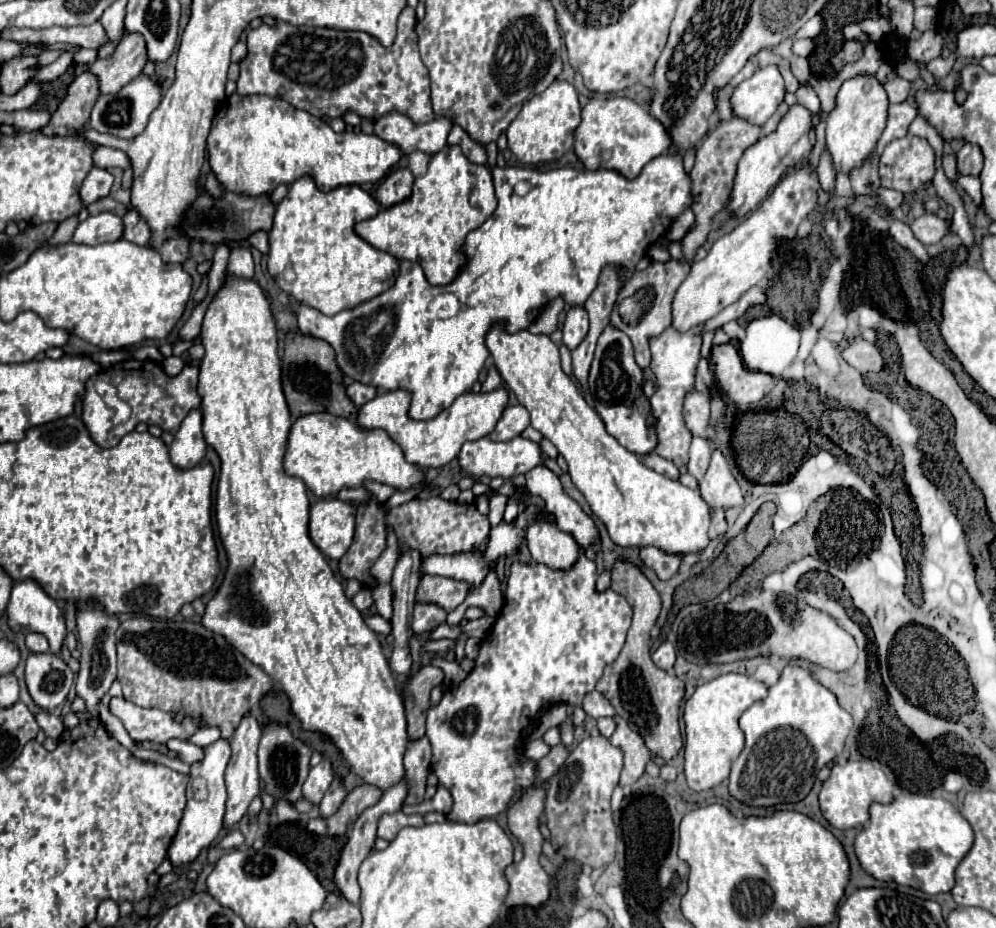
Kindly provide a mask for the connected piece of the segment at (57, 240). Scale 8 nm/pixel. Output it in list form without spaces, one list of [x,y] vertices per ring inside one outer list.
[[[77,214],[75,216],[69,216],[67,220],[63,220],[59,224],[59,228],[55,230],[53,238],[49,240],[49,244],[67,244],[67,242],[71,242],[71,236],[73,236],[73,230],[77,228],[77,224],[79,224]]]

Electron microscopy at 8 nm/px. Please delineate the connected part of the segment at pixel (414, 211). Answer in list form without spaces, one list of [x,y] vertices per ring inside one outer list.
[[[447,146],[445,152],[437,152],[429,160],[427,172],[415,178],[413,194],[409,198],[389,208],[381,208],[375,218],[359,222],[355,232],[373,248],[383,250],[397,260],[419,262],[429,284],[445,286],[457,276],[465,262],[465,256],[461,254],[465,236],[481,226],[495,208],[497,198],[487,166],[469,162],[459,146]]]

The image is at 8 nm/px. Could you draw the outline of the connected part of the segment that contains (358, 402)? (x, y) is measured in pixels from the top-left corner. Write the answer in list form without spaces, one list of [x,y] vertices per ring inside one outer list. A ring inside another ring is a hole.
[[[353,382],[351,386],[347,386],[347,396],[353,400],[353,404],[357,408],[361,408],[365,402],[375,398],[375,394],[377,394],[377,390],[373,386],[365,386],[361,382]]]

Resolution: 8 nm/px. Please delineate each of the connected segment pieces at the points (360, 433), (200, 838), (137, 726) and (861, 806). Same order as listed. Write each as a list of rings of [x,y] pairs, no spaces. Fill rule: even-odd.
[[[313,412],[299,416],[287,438],[285,472],[297,476],[317,496],[339,492],[343,486],[359,488],[363,480],[391,484],[397,490],[423,484],[423,474],[415,464],[403,458],[401,448],[391,442],[383,430],[361,430],[353,420],[333,416],[329,412]]]
[[[217,740],[215,744],[205,748],[205,758],[201,762],[191,764],[191,774],[189,774],[189,784],[187,784],[187,806],[185,814],[181,820],[181,826],[173,838],[173,844],[169,848],[169,858],[173,866],[187,864],[197,854],[207,848],[221,832],[223,828],[223,816],[225,816],[225,802],[227,802],[227,790],[225,790],[225,768],[231,758],[231,748],[229,742]]]
[[[111,698],[109,710],[123,722],[123,726],[127,728],[129,736],[135,742],[153,742],[153,744],[167,744],[171,738],[179,738],[179,740],[189,740],[197,730],[205,728],[205,722],[201,718],[195,718],[191,714],[183,714],[181,720],[177,720],[175,714],[169,714],[165,710],[157,710],[157,708],[141,708],[133,702],[129,702],[127,698]]]
[[[859,760],[859,762],[845,762],[835,764],[831,768],[831,776],[823,782],[823,788],[819,792],[819,806],[825,816],[825,820],[839,830],[857,828],[863,826],[869,820],[869,804],[881,802],[889,804],[893,800],[893,784],[887,780],[887,776],[881,770],[881,764],[877,760]]]

